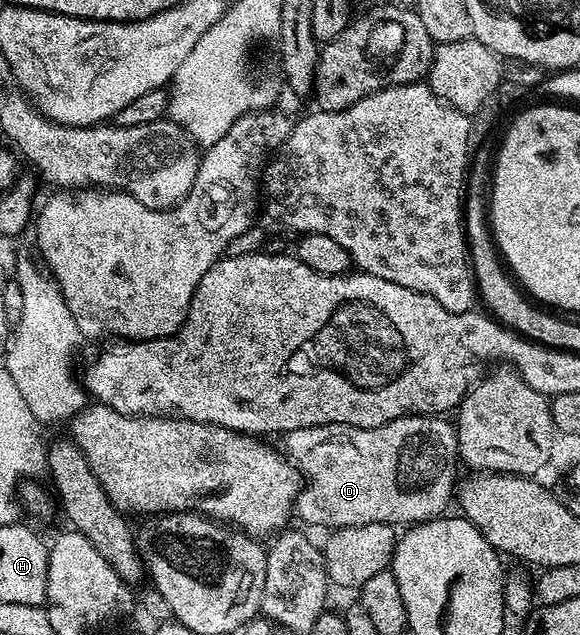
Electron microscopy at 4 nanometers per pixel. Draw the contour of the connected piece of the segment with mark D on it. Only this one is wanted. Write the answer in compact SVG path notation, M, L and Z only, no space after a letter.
M409 414L403 418L392 420L388 424L380 424L376 428L356 428L348 424L320 424L312 428L296 428L281 435L280 446L287 458L294 463L302 472L304 485L298 494L298 499L294 502L297 517L302 517L310 526L330 526L337 528L340 526L355 526L356 524L380 524L388 522L391 526L401 527L401 522L405 524L417 524L428 522L432 518L439 517L446 505L451 505L456 494L456 481L459 479L460 459L458 456L458 431L453 421L445 422L447 419L442 416L432 414Z

